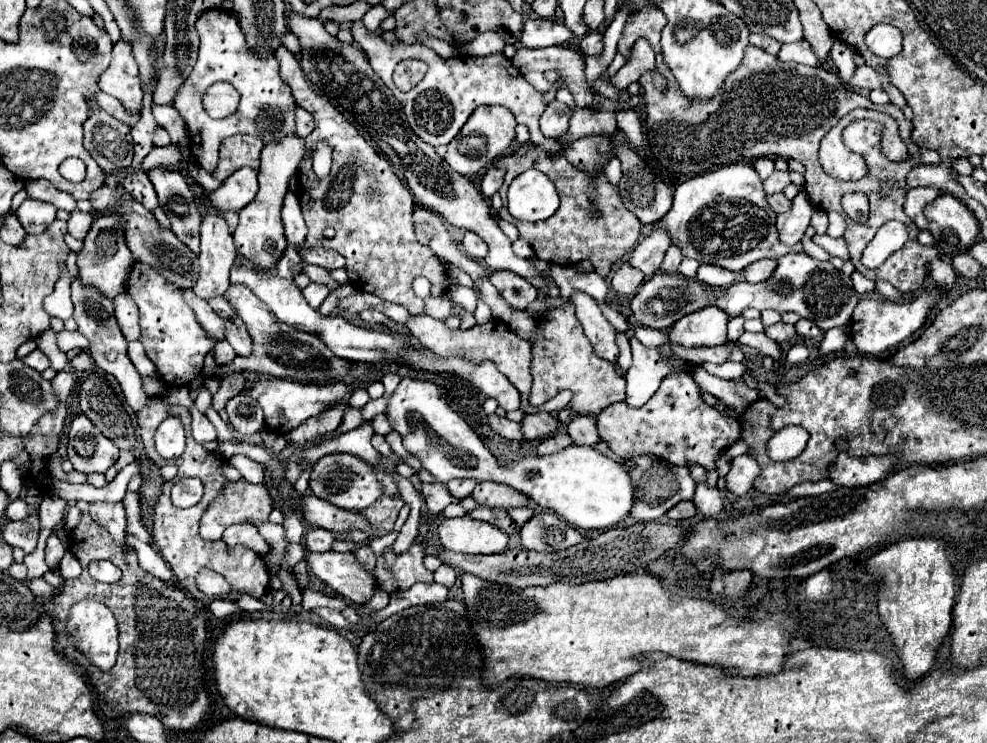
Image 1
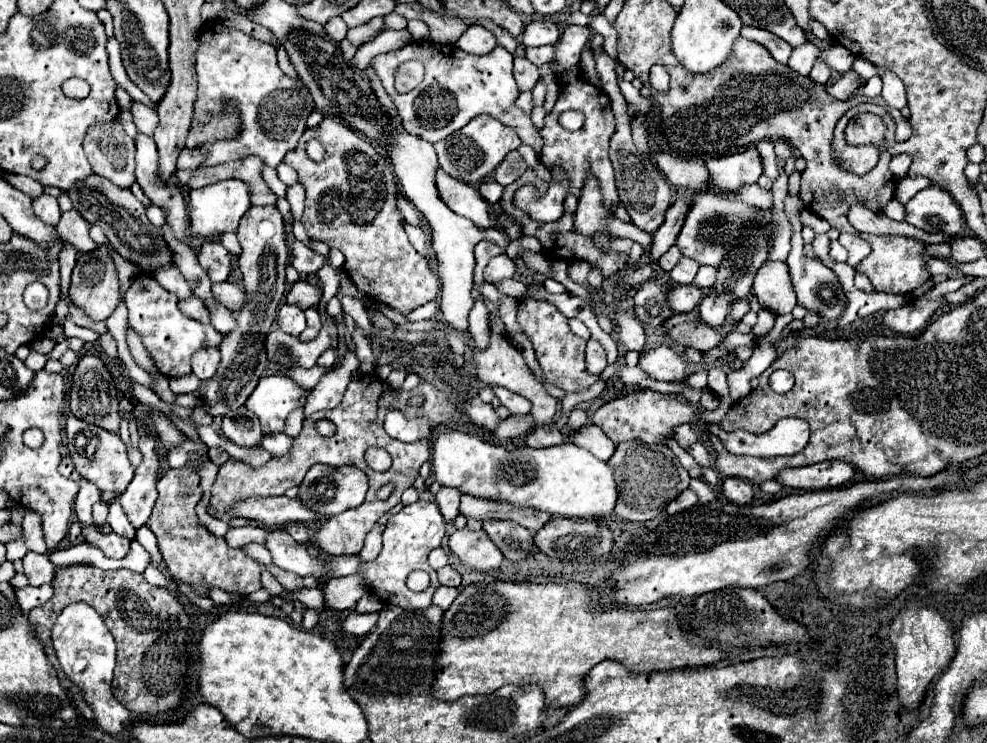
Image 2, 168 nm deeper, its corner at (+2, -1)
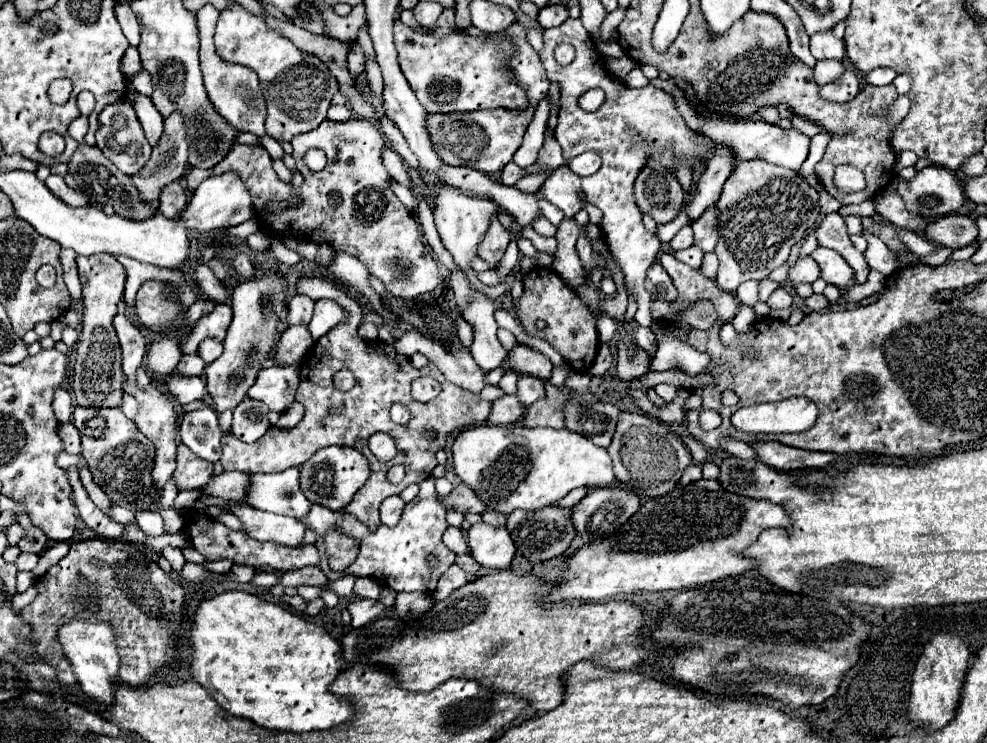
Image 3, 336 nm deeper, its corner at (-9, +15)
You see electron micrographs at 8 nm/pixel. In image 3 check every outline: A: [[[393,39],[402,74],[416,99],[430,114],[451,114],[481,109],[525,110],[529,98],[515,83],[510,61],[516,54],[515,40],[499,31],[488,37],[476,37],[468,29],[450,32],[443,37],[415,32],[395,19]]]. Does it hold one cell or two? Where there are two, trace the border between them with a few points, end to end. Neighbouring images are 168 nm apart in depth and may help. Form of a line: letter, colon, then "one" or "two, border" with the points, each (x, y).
A: one

